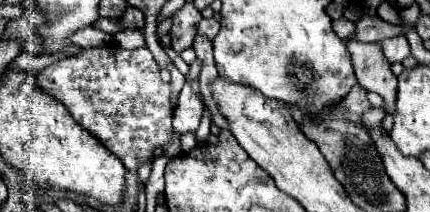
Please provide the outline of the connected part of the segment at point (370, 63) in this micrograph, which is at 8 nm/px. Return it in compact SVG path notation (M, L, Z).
M346 40L352 56L358 84L384 98L386 110L394 112L396 102L396 76L390 70L390 62L380 50L380 44L366 44L358 40Z

